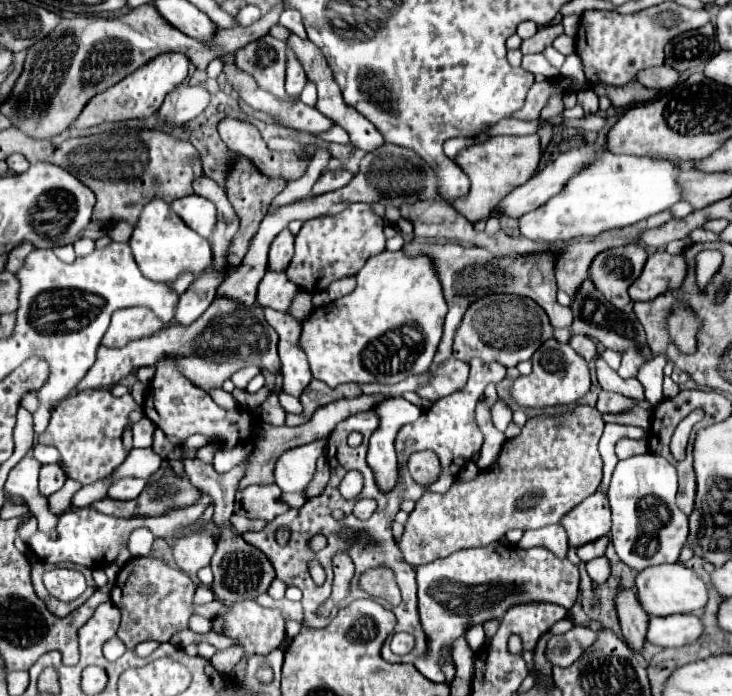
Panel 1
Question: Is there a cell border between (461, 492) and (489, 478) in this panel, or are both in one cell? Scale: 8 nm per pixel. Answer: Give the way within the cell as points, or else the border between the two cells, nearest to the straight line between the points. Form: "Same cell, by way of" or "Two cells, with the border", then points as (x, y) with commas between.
Same cell, by way of (475, 485)

